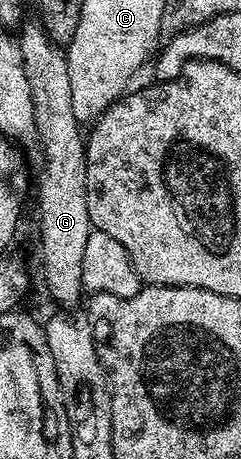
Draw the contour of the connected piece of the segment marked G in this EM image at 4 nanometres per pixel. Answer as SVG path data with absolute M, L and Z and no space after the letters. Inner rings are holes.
M34 16L34 18L27 17L21 24L18 30L19 48L21 50L21 60L24 62L25 77L28 78L29 90L32 94L33 100L33 116L34 127L38 142L41 142L44 150L44 166L40 172L38 180L38 212L40 214L40 234L42 236L40 242L42 244L42 268L44 270L44 282L49 294L54 298L58 304L74 304L77 302L80 294L83 295L83 260L84 251L87 246L88 238L92 231L90 226L90 219L88 218L87 206L87 164L86 164L86 147L82 133L80 134L80 122L75 118L75 111L72 110L72 92L71 92L71 78L68 75L68 66L65 56L65 51L51 39L45 26L43 26L41 19Z

